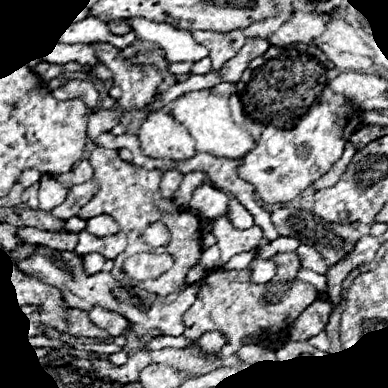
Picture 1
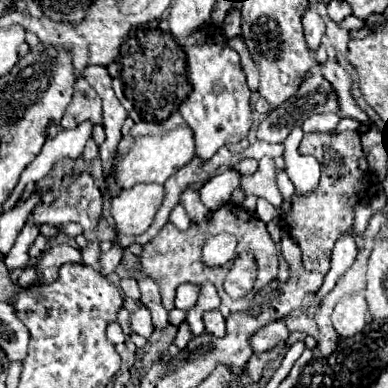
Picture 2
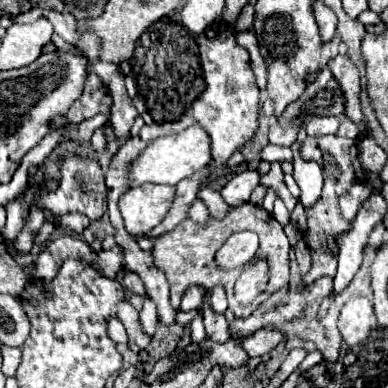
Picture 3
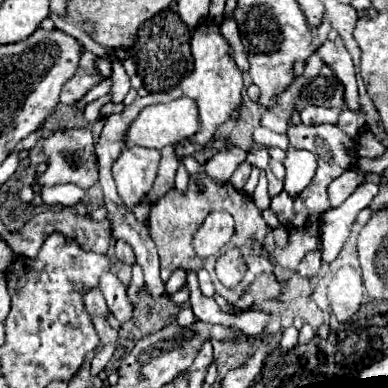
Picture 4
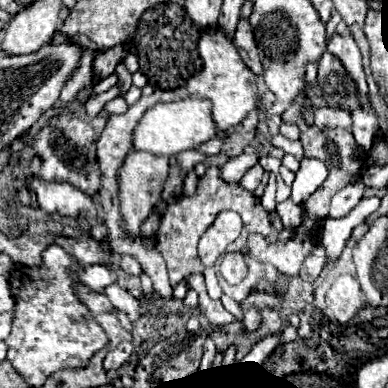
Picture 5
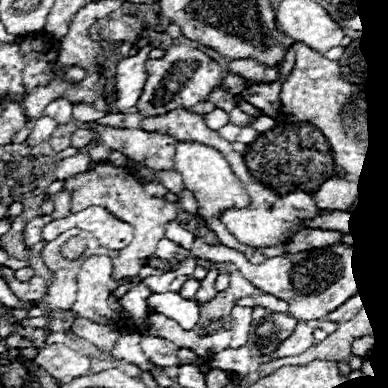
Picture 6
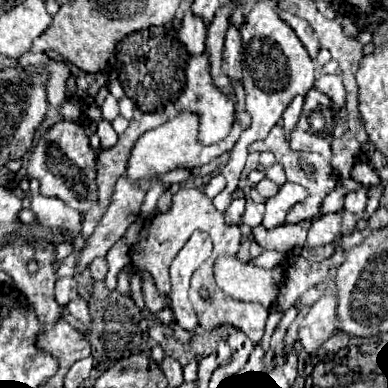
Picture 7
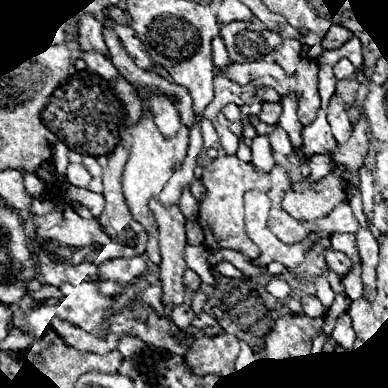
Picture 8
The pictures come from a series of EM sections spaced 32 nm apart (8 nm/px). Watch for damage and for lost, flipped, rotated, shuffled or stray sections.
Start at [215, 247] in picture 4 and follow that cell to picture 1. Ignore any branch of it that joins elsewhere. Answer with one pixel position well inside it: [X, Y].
[156, 235]

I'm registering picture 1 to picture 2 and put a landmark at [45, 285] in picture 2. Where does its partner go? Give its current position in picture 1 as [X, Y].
[45, 90]

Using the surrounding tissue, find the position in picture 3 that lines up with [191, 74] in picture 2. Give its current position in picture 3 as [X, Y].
[202, 71]

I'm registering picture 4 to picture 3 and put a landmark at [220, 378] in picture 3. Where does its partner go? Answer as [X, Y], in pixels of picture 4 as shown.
[213, 360]

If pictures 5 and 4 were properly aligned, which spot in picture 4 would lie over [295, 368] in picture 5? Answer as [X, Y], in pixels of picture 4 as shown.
[296, 368]

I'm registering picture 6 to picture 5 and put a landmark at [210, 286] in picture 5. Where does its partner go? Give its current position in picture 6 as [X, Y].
[56, 225]

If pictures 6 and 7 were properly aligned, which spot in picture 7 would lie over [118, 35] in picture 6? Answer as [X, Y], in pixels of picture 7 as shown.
[6, 218]

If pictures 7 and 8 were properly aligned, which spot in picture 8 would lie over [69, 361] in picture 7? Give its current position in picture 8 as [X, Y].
[231, 364]

